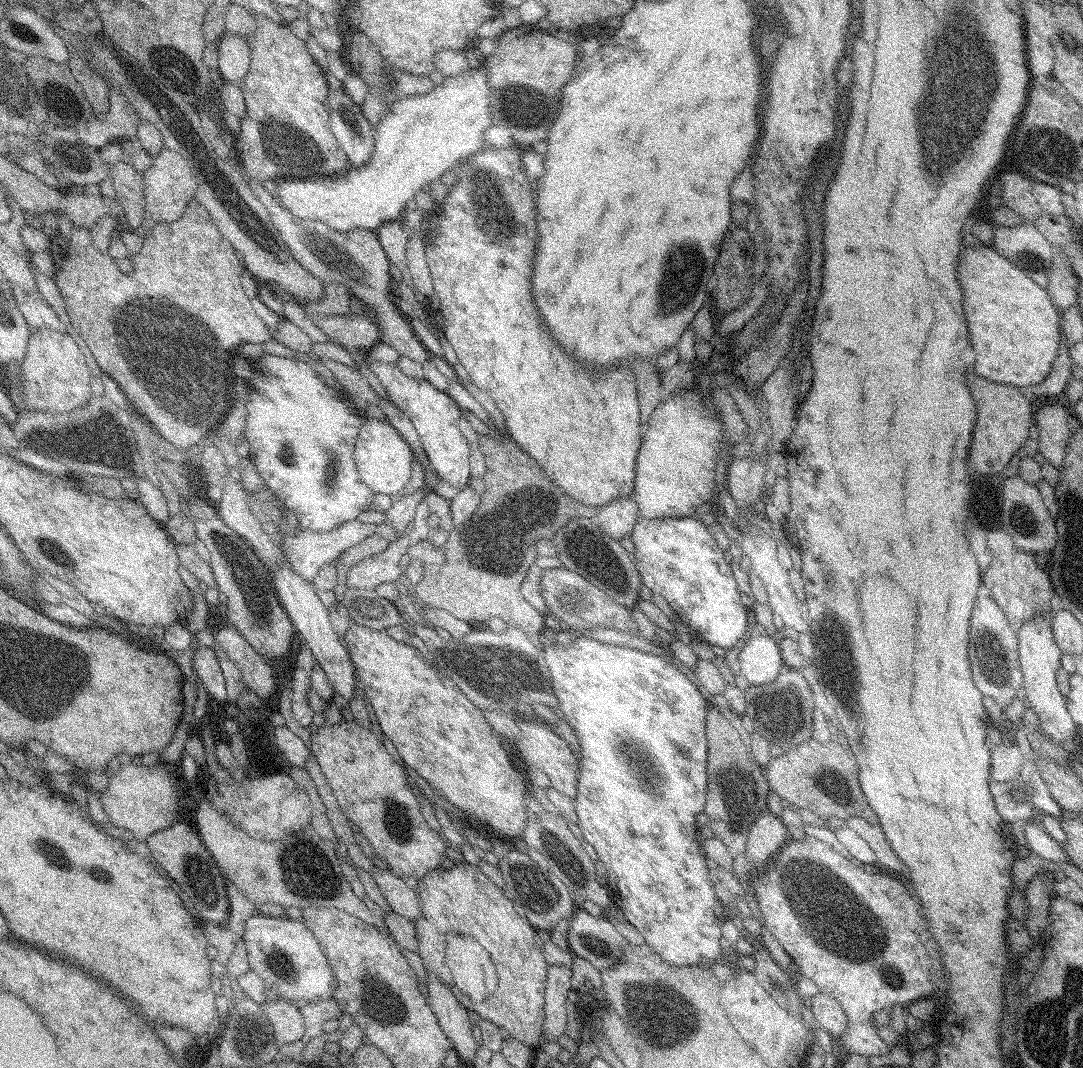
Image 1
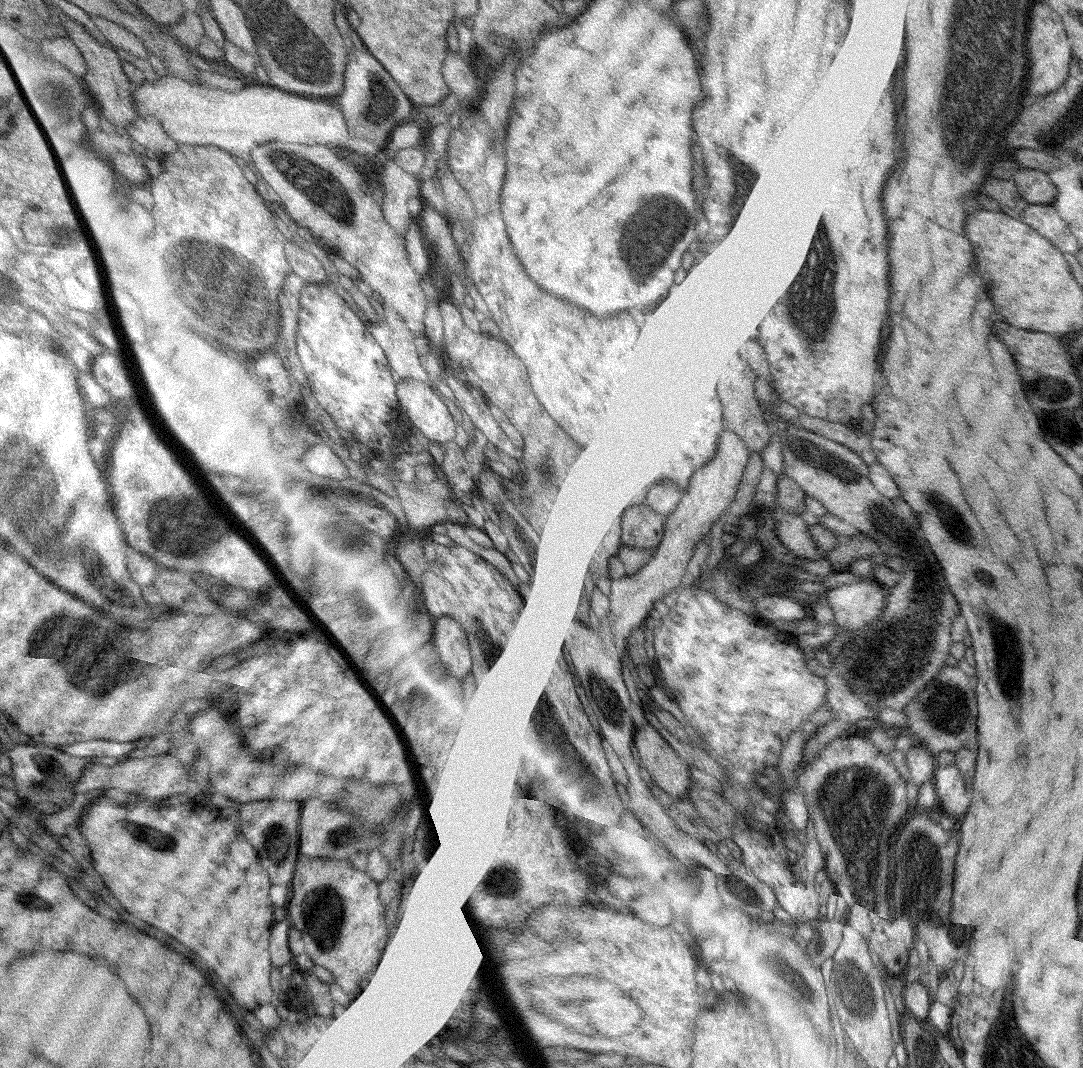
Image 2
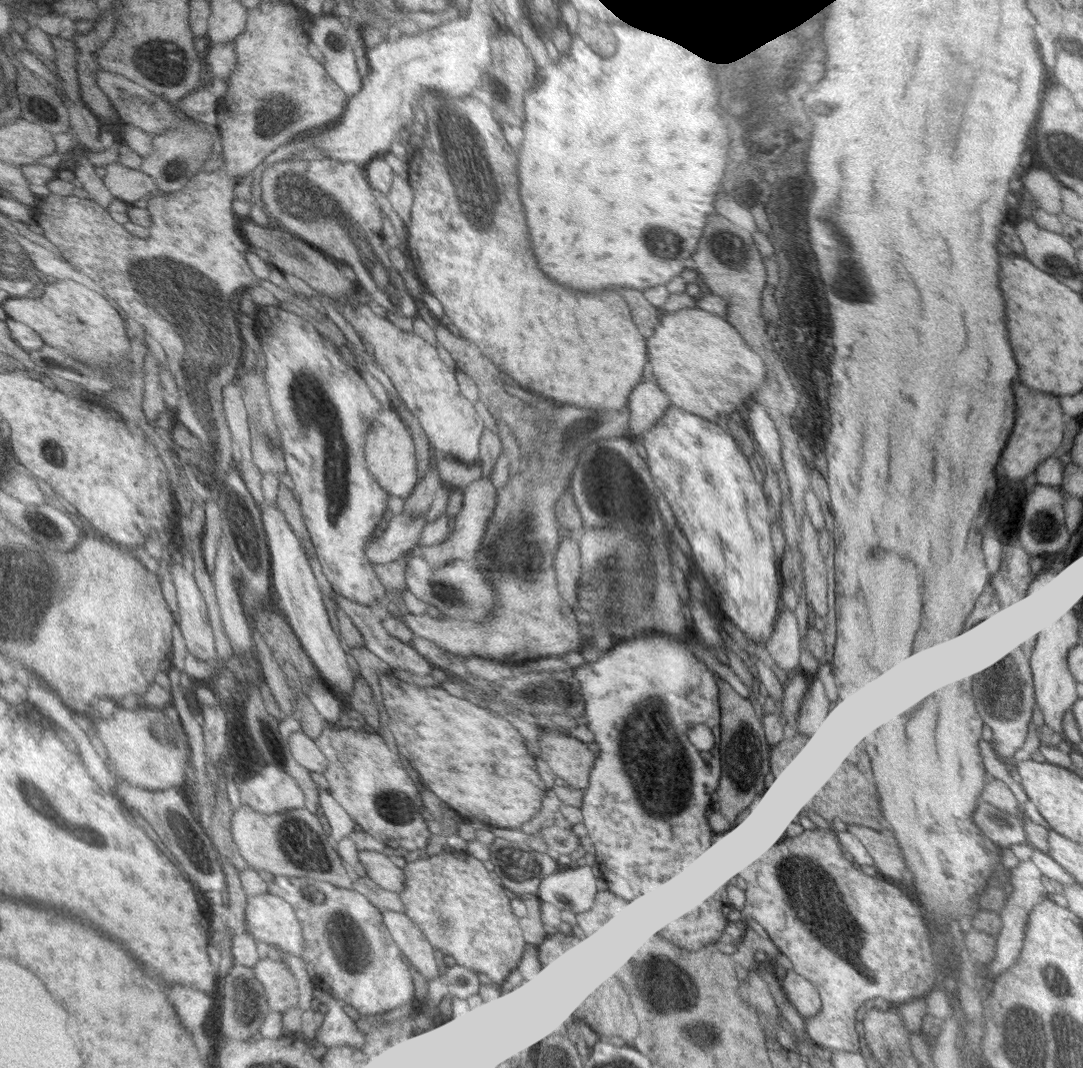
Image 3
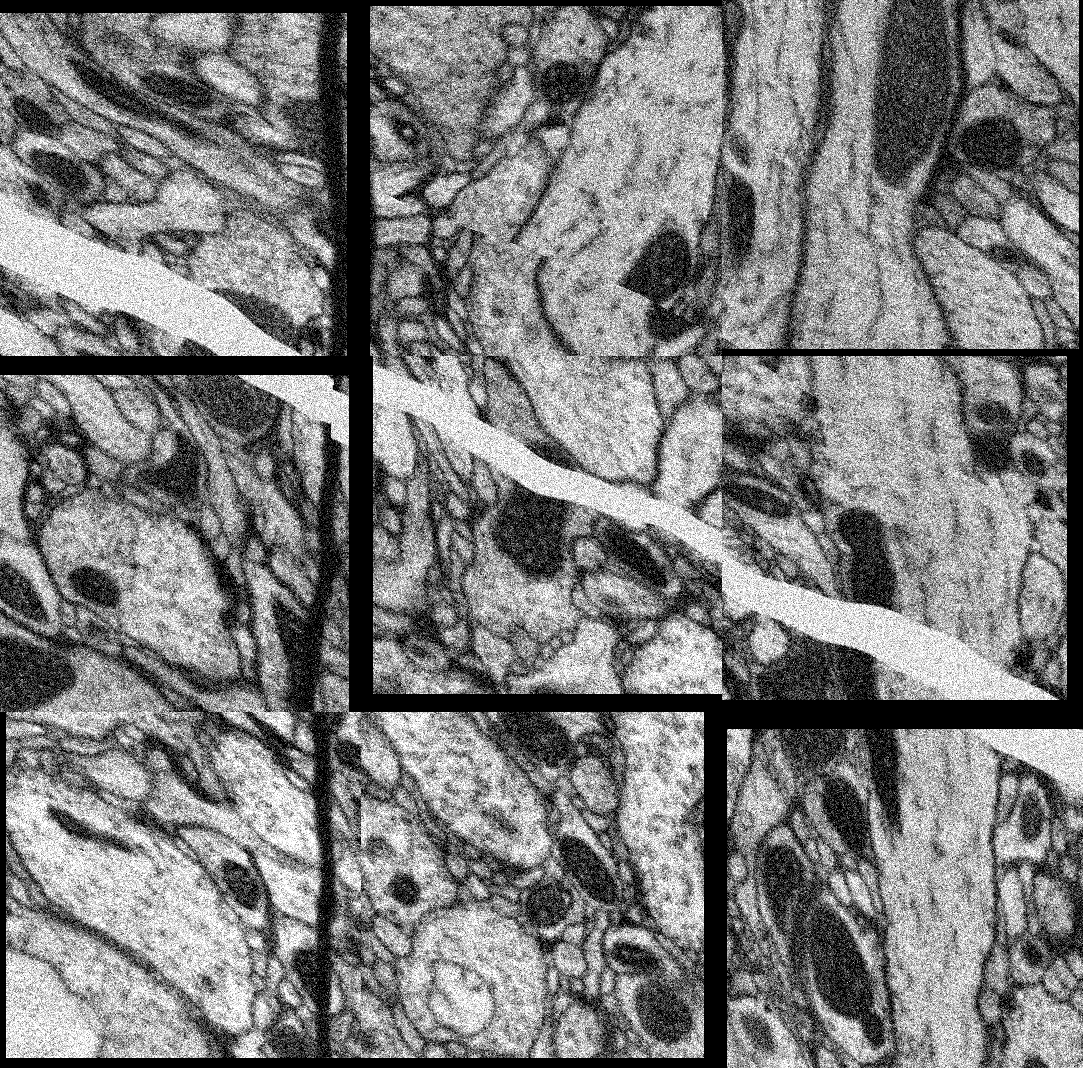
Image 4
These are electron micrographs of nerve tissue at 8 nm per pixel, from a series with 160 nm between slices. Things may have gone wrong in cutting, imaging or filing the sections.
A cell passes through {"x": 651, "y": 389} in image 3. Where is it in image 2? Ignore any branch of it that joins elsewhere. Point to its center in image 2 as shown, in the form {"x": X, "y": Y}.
{"x": 663, "y": 497}

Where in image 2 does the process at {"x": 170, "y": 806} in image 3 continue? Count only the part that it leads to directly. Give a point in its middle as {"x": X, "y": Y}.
{"x": 276, "y": 826}

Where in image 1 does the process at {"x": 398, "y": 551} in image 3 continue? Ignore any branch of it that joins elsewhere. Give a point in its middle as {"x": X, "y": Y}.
{"x": 312, "y": 552}

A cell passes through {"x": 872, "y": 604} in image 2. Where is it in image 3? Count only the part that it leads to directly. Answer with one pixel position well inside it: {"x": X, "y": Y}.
{"x": 784, "y": 647}

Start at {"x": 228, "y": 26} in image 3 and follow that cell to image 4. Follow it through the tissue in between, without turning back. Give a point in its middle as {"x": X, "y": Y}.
{"x": 227, "y": 77}

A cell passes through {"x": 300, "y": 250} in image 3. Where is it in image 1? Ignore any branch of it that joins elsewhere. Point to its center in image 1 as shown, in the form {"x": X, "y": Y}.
{"x": 360, "y": 332}

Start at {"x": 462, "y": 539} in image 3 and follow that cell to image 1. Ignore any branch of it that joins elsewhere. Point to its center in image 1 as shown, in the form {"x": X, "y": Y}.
{"x": 466, "y": 504}

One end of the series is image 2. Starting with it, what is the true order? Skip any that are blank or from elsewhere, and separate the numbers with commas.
2, 4, 1, 3

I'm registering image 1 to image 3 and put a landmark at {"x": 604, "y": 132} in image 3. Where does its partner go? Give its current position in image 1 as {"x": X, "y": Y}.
{"x": 658, "y": 89}

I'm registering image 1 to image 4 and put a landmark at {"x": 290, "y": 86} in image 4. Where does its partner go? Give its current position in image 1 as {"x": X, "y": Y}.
{"x": 260, "y": 86}

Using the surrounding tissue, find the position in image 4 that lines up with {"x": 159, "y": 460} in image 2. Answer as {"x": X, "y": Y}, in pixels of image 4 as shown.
{"x": 95, "y": 534}

